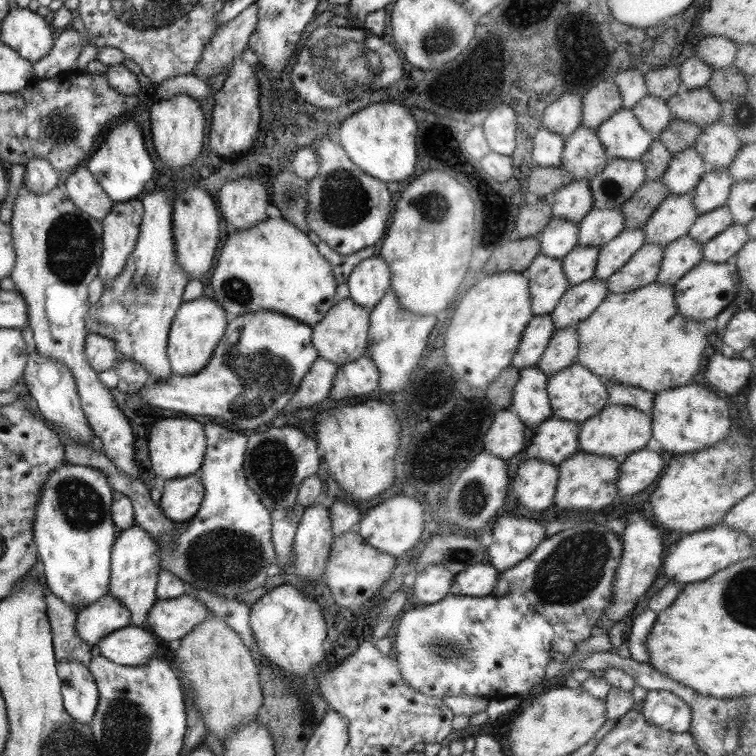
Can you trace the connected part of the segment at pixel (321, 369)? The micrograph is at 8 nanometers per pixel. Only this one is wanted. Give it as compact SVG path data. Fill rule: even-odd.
M323 358L315 359L285 408L307 408L327 397L336 369L337 365Z

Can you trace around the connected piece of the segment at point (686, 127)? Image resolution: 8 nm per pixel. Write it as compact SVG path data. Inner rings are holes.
M673 117L669 120L669 124L657 134L657 139L673 156L687 148L692 148L701 129L693 122L683 122Z

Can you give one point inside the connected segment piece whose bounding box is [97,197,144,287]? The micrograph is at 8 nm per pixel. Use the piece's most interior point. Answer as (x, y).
(120, 226)

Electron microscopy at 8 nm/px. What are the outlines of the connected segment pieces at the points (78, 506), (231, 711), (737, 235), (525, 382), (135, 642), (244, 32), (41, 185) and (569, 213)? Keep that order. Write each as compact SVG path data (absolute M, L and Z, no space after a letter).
M59 463L41 486L35 505L33 542L47 588L75 612L108 592L111 547L117 537L110 506L113 490L106 476L90 466Z
M211 613L207 615L191 632L180 638L175 657L177 668L183 674L179 679L183 696L186 696L187 689L192 692L190 702L203 716L207 734L212 733L223 741L233 729L255 721L257 710L263 703L257 659L225 621Z
M732 223L726 230L702 244L702 261L726 263L749 240L745 225Z
M531 366L519 372L513 387L509 409L530 429L552 418L546 390L547 378L537 366Z
M125 625L100 638L99 654L121 666L139 666L160 655L162 644L146 627Z
M253 4L239 12L233 20L219 24L209 42L203 46L201 60L197 62L197 66L193 66L191 74L206 80L223 68L227 69L233 57L241 55L245 50L251 32L255 30L255 22L257 7Z
M43 157L27 161L22 174L22 184L34 194L46 194L57 186L58 172L51 168L51 163Z
M572 180L549 198L552 217L578 225L592 209L591 196L588 180Z

